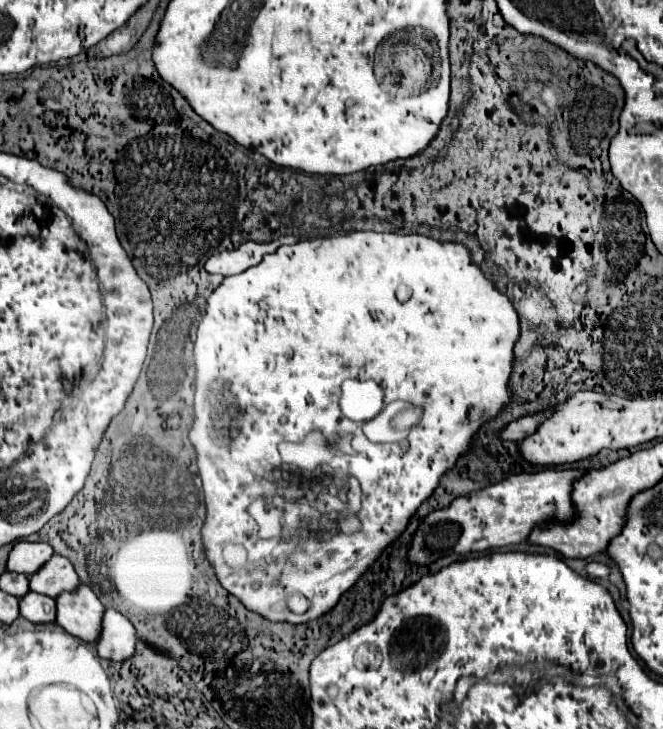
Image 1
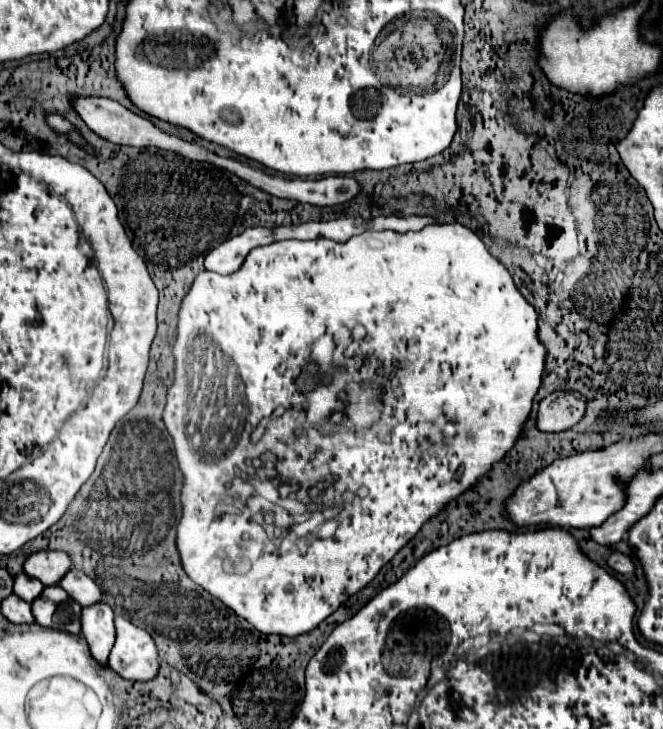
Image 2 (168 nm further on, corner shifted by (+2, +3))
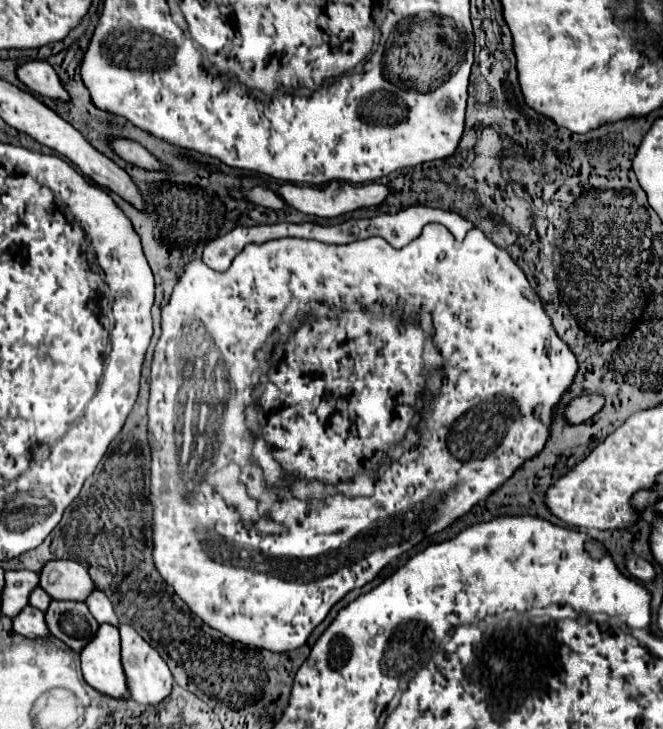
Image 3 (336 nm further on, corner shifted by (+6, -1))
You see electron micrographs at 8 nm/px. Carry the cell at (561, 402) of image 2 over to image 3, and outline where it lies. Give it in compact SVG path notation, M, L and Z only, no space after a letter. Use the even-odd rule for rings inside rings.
M577 396L565 406L565 422L575 426L583 424L603 408L601 396Z

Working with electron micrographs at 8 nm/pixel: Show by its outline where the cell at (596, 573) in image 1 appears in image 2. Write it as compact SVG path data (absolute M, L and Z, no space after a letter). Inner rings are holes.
M613 552L607 562L609 562L609 566L611 566L615 572L619 572L619 574L631 574L631 572L635 572L635 560L633 560L631 556L627 556L627 554Z

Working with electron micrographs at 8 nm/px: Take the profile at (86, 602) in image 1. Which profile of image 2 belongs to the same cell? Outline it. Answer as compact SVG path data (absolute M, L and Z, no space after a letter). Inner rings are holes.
M95 604L93 608L85 608L85 616L81 618L83 636L89 644L91 656L97 664L107 666L109 652L115 644L115 624L113 610L107 604Z

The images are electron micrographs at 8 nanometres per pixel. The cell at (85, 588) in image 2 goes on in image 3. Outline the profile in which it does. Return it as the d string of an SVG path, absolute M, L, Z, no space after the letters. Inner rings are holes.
M93 590L89 600L85 600L85 604L99 624L103 624L103 622L109 622L109 624L115 624L115 626L119 624L115 610L113 610L113 604L109 602L109 598L101 590Z

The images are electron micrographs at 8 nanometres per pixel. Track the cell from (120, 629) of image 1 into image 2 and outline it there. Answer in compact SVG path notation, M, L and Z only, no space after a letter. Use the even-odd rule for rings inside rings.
M115 618L117 640L109 656L109 668L131 682L149 682L159 674L159 654L153 638L129 620Z

